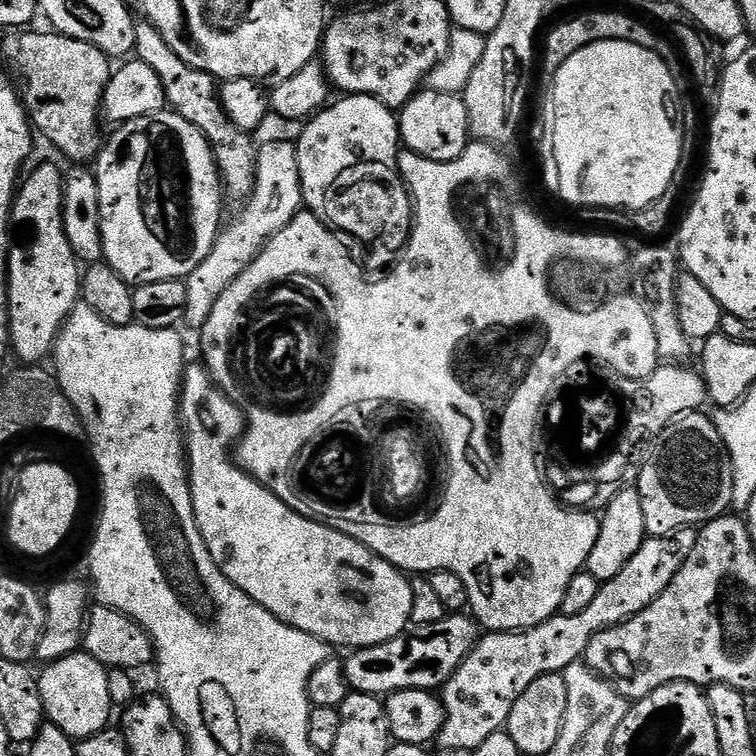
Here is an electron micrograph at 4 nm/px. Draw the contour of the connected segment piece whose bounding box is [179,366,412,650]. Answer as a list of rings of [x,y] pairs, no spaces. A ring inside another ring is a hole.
[[[189,367],[184,373],[184,383],[180,390],[180,419],[182,421],[182,431],[186,437],[186,459],[188,462],[188,485],[190,486],[190,494],[192,495],[192,505],[194,506],[194,518],[198,530],[202,534],[202,542],[206,542],[206,550],[210,550],[210,558],[214,558],[214,562],[222,570],[222,574],[226,574],[226,578],[230,578],[230,582],[234,582],[234,586],[238,586],[245,594],[254,602],[258,602],[258,606],[262,606],[270,614],[274,614],[274,618],[278,618],[283,624],[288,624],[291,628],[302,630],[306,634],[323,640],[329,646],[355,650],[357,648],[369,648],[375,644],[382,642],[390,642],[390,638],[394,638],[398,634],[402,634],[409,627],[412,615],[410,614],[410,606],[412,605],[412,580],[405,573],[401,572],[399,567],[390,562],[386,562],[384,557],[374,554],[366,546],[362,546],[359,540],[350,538],[339,527],[331,528],[331,523],[313,520],[310,516],[298,514],[296,509],[286,506],[286,502],[282,502],[274,493],[264,485],[257,482],[255,476],[248,475],[245,469],[241,468],[239,463],[234,462],[234,456],[228,453],[228,448],[235,449],[241,436],[246,432],[246,421],[244,413],[236,407],[233,400],[229,400],[223,388],[214,386],[214,381],[208,375],[207,367],[200,368]]]

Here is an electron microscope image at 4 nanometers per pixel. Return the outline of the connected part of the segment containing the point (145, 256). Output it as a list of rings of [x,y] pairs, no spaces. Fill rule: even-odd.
[[[171,110],[128,120],[115,131],[109,140],[107,137],[94,161],[102,214],[104,260],[108,267],[133,286],[163,280],[183,281],[195,270],[198,262],[210,254],[216,237],[222,231],[222,181],[212,148],[199,128]]]

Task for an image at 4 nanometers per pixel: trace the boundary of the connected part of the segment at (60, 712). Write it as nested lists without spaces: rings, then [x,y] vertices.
[[[83,650],[72,652],[57,660],[45,663],[44,672],[39,673],[40,693],[44,715],[51,723],[57,724],[61,730],[73,741],[85,740],[109,727],[114,711],[110,698],[110,682],[108,681],[109,669],[88,655]]]

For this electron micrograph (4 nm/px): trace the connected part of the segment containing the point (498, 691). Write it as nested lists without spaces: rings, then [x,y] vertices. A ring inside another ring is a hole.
[[[691,527],[679,528],[677,532],[672,532],[668,536],[648,536],[638,554],[634,554],[634,558],[630,558],[630,562],[622,566],[619,574],[601,583],[598,594],[594,597],[594,603],[587,610],[582,610],[582,614],[573,616],[554,614],[549,620],[543,620],[533,628],[492,630],[481,635],[476,641],[474,650],[462,662],[462,666],[458,666],[458,670],[454,670],[452,677],[444,683],[442,689],[444,725],[438,737],[438,744],[449,748],[452,752],[468,754],[473,748],[482,746],[482,742],[486,742],[490,734],[501,731],[507,725],[514,702],[522,698],[526,686],[530,686],[534,678],[555,672],[563,674],[566,666],[577,663],[583,657],[590,642],[599,632],[618,626],[634,614],[646,610],[646,606],[650,606],[650,602],[654,602],[654,598],[658,598],[658,594],[662,594],[662,590],[670,586],[670,582],[674,582],[674,574],[682,570],[682,562],[686,562],[686,558],[690,558],[690,550],[694,550],[696,533],[697,529]]]

